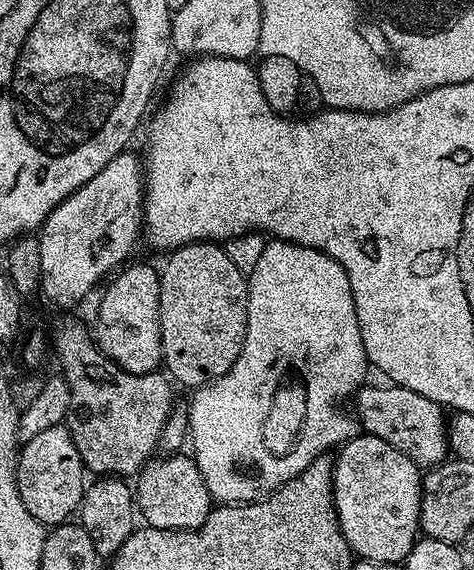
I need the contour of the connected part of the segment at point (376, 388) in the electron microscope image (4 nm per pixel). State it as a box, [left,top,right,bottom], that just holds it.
[355,383,451,467]

